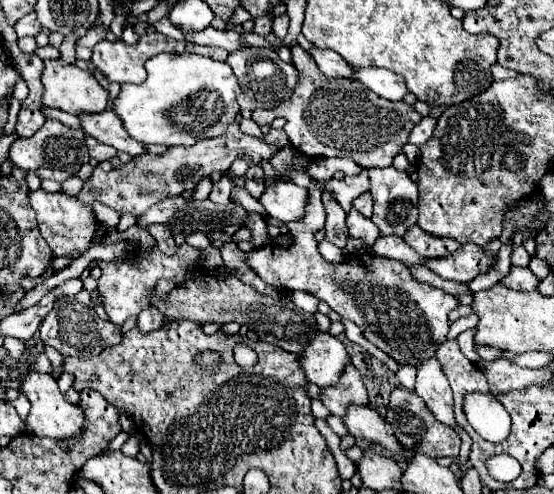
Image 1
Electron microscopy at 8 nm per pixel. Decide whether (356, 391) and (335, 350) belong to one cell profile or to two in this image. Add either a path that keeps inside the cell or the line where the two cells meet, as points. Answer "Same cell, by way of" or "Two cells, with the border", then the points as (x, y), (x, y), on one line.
Two cells, with the border (321, 389), (331, 388), (333, 385), (338, 384), (340, 378), (342, 377), (342, 374), (346, 371), (346, 368), (349, 365), (351, 365)

